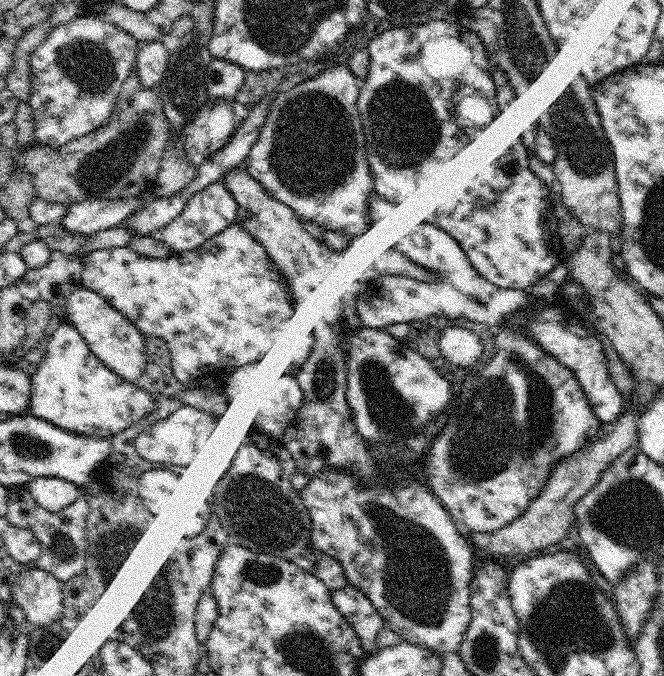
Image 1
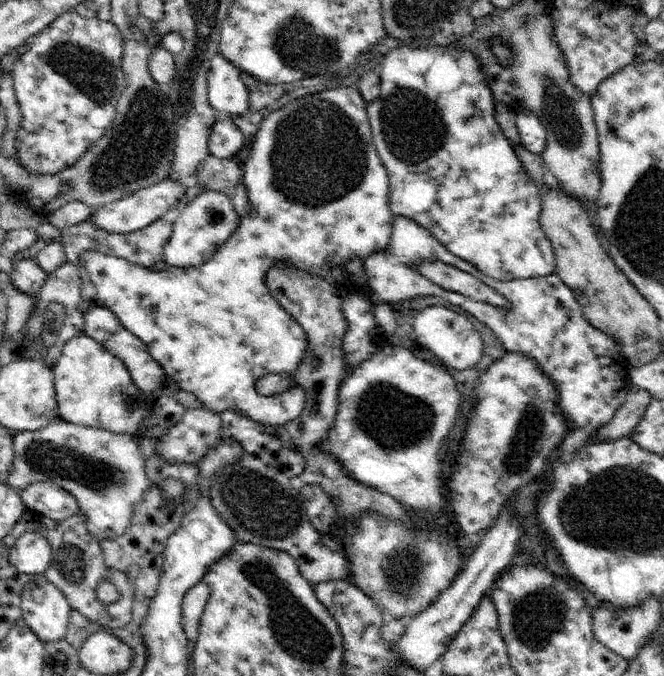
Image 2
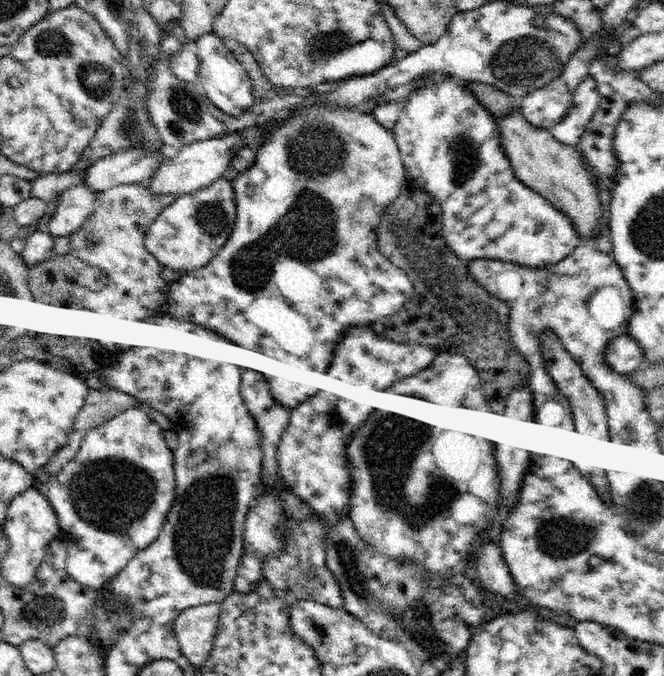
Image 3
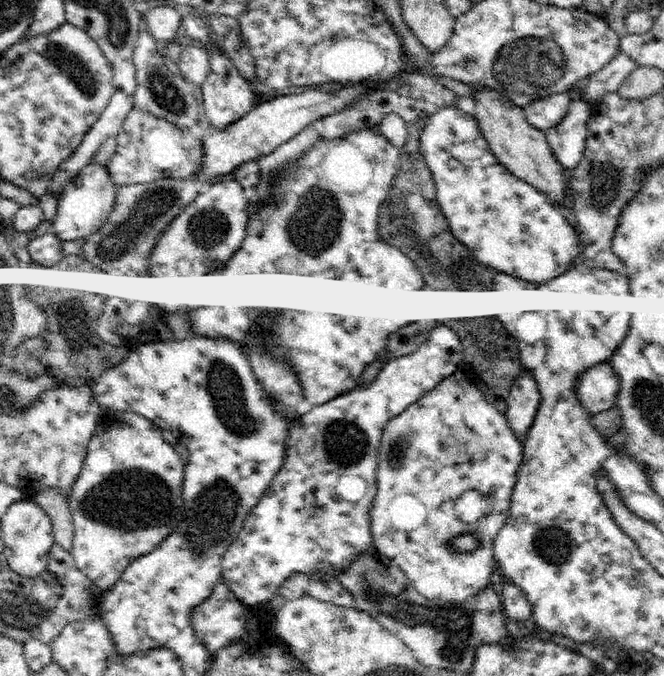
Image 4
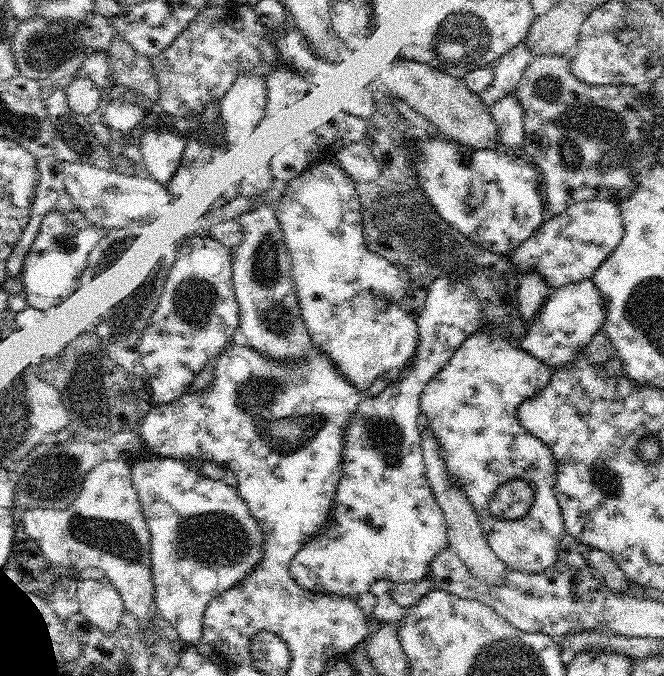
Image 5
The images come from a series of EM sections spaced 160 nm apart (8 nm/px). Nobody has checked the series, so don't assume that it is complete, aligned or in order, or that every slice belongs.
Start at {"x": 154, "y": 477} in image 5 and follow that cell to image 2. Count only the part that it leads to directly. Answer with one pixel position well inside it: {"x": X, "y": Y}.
{"x": 104, "y": 470}

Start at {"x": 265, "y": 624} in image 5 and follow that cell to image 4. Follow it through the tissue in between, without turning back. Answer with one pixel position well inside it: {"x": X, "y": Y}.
{"x": 205, "y": 394}

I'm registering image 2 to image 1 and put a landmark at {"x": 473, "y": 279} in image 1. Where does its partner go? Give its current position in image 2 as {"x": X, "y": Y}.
{"x": 465, "y": 272}

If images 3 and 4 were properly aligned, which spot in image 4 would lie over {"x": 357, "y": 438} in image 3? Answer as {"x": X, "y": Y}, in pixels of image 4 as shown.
{"x": 359, "y": 444}

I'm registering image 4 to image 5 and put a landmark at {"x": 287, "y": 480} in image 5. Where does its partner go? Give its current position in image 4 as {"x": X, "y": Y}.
{"x": 242, "y": 468}

